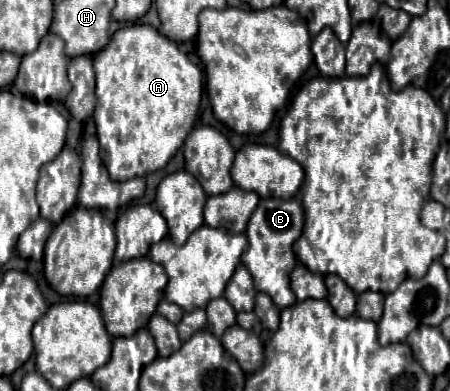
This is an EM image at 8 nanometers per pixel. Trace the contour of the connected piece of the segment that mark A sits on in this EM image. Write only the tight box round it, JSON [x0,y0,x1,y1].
[94,25,204,181]

